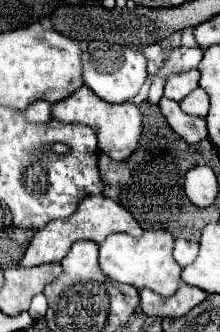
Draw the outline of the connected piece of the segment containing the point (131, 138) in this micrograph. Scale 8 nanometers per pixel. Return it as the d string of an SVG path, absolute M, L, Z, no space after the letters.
M79 87L73 95L67 99L61 99L53 105L53 115L61 123L83 123L89 125L99 139L99 151L109 155L113 161L125 161L133 155L133 151L139 145L141 133L143 133L143 115L135 103L121 103L121 105L111 105L93 91L87 91L87 87Z

